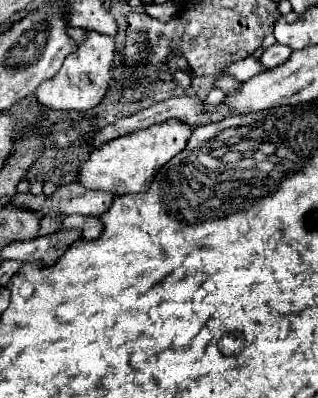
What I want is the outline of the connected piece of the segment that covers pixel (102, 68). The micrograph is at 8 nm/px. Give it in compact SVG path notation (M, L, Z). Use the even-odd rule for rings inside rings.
M85 30L85 40L77 46L77 52L69 54L61 70L37 88L37 100L47 108L57 110L89 110L105 96L111 68L115 68L115 40L111 36Z

